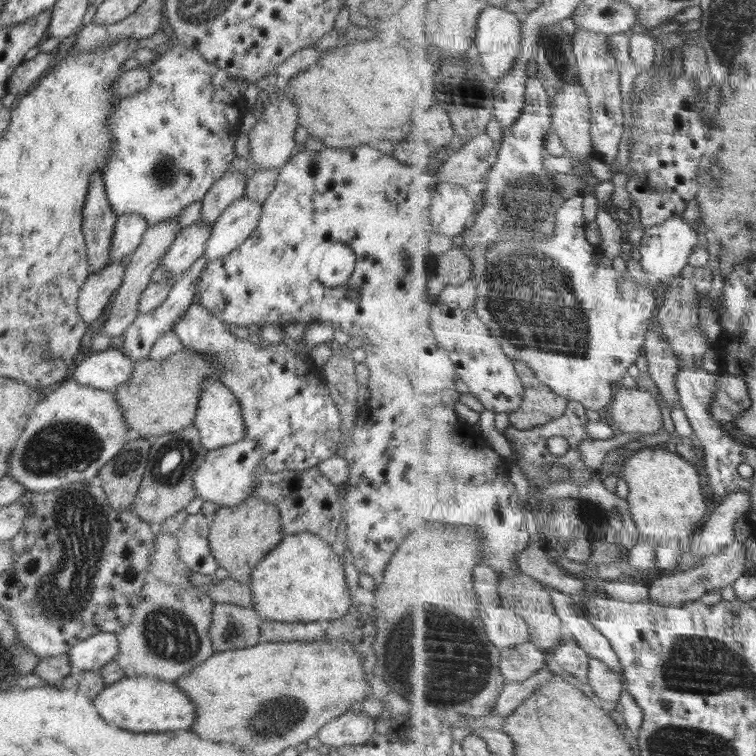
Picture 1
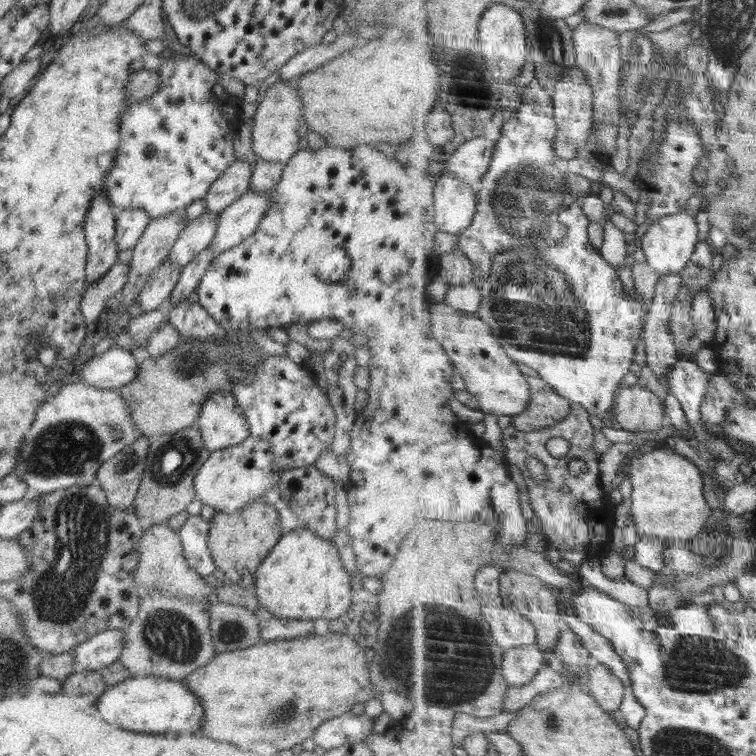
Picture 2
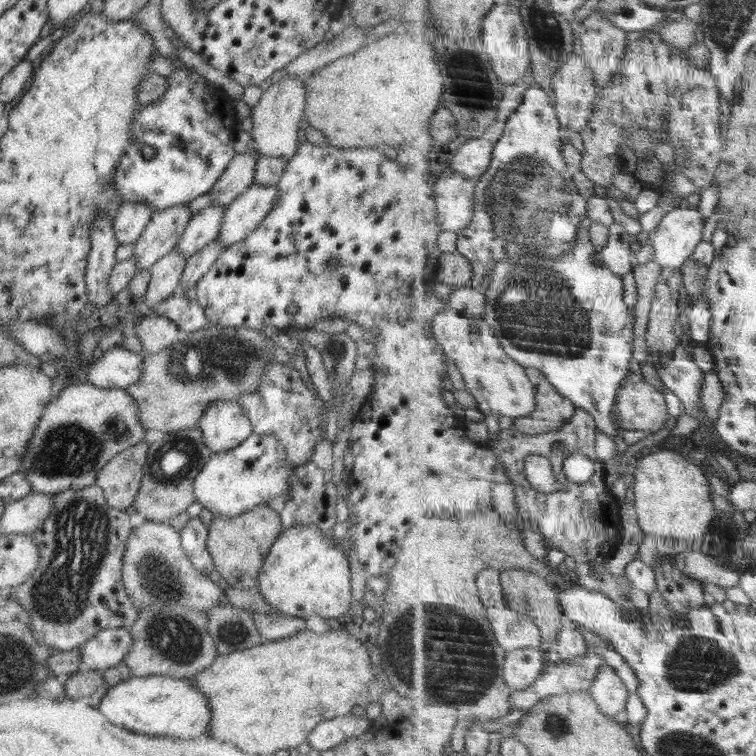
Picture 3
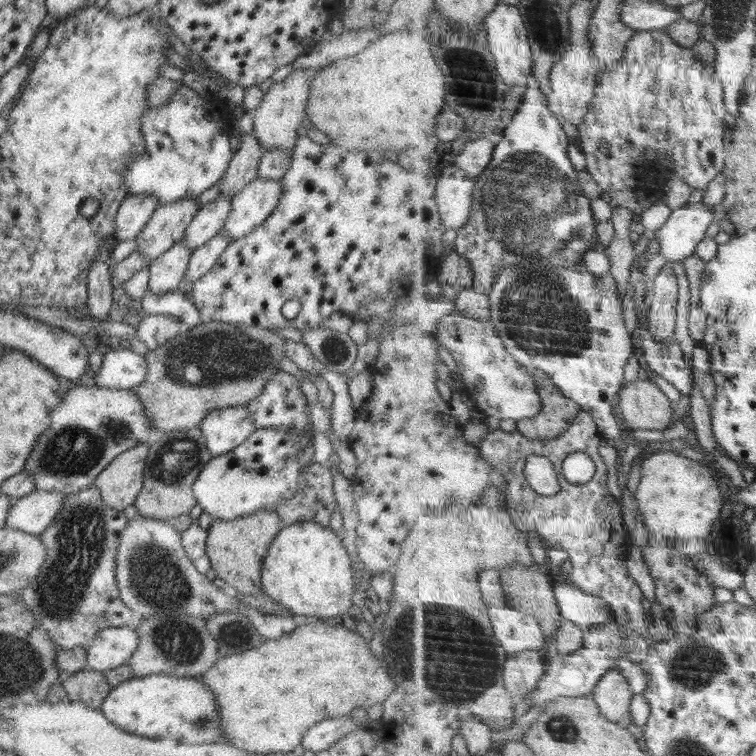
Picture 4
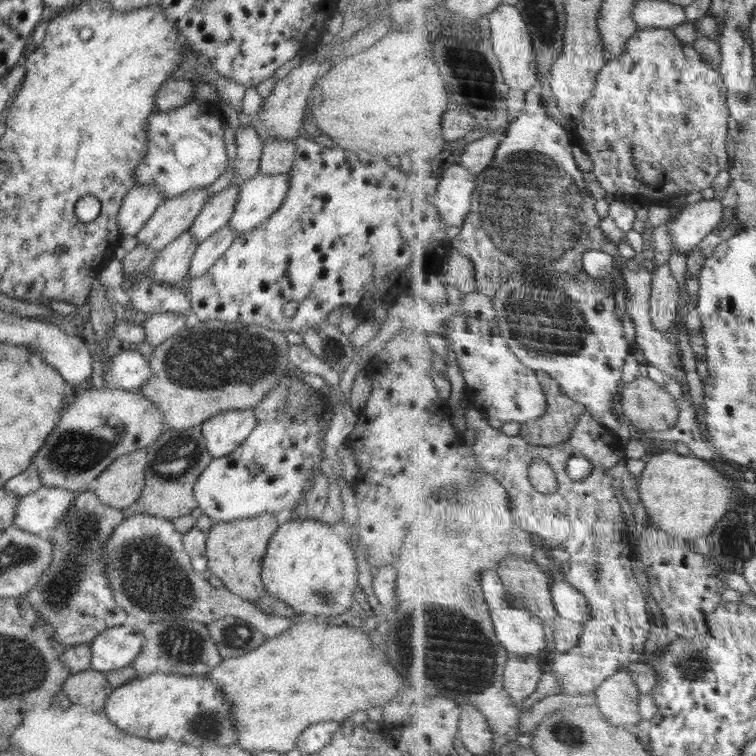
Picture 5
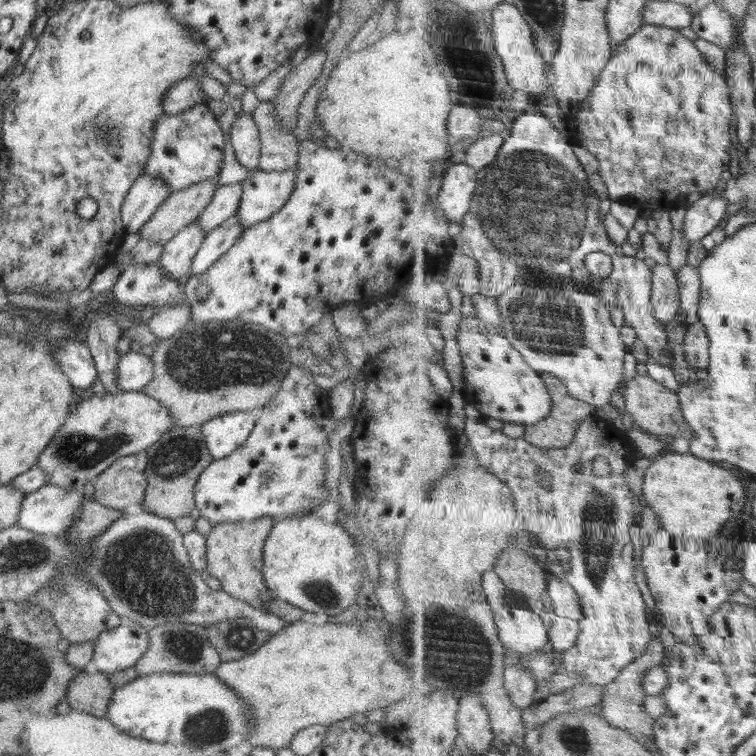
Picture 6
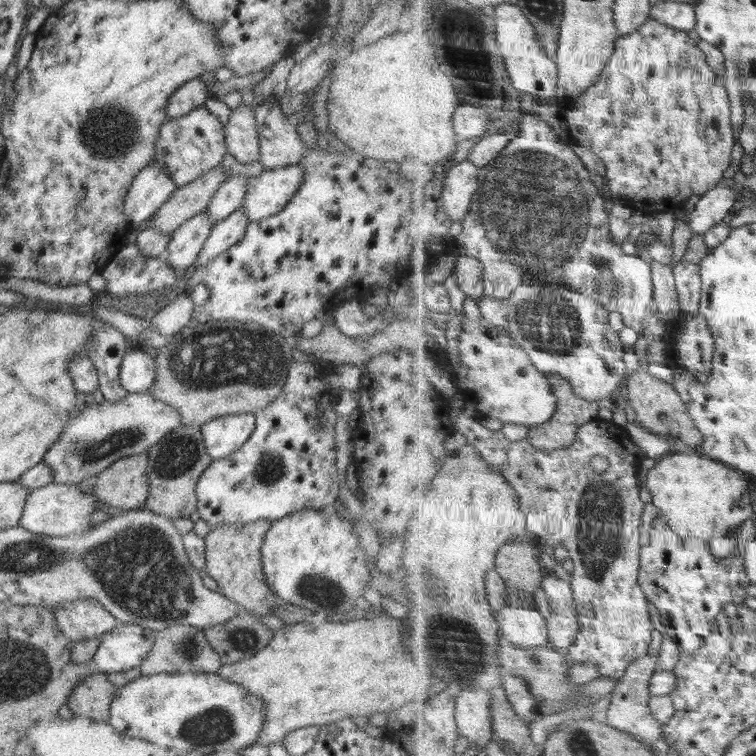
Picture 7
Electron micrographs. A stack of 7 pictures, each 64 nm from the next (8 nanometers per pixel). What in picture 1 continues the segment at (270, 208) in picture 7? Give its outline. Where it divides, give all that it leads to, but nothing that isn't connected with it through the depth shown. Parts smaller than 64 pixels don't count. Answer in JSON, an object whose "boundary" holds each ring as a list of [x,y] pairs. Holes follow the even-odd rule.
{"boundary":[[[244,195],[224,209],[206,241],[203,256],[208,262],[228,255],[252,235],[262,215],[261,206],[247,200]]]}

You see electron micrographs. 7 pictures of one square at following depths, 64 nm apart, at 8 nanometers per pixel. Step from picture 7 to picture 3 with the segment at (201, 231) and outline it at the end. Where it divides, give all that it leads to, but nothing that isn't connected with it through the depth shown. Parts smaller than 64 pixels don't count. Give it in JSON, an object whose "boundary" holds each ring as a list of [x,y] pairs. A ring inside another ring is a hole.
{"boundary":[[[173,249],[151,266],[150,281],[143,296],[149,307],[160,304],[162,300],[178,292],[185,264],[186,259],[182,258],[182,254]]]}

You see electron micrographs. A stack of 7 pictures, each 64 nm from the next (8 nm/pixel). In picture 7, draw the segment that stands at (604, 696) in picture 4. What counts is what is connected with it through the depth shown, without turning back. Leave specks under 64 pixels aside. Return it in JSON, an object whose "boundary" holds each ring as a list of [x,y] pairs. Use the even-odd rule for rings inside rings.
{"boundary":[[[646,655],[634,661],[626,674],[618,680],[615,689],[611,692],[611,704],[606,711],[610,725],[620,730],[633,734],[636,738],[643,741],[646,745],[663,747],[664,741],[664,723],[660,722],[650,708],[650,683],[652,677],[658,669],[659,656]]]}

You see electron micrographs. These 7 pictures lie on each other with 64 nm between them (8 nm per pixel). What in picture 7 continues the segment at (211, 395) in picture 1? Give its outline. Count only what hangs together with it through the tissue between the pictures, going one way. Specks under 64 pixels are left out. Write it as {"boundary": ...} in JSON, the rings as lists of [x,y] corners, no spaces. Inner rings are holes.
{"boundary":[[[253,414],[220,416],[201,427],[206,452],[213,460],[230,456],[248,440],[255,428]]]}

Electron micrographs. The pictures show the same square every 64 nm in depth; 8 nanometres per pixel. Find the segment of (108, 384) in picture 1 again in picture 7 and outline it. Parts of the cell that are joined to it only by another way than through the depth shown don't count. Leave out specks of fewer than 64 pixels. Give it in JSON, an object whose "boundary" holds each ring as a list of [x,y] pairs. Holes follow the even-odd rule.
{"boundary":[[[139,347],[126,350],[119,368],[119,381],[124,390],[128,393],[146,393],[152,387],[154,377],[154,357]]]}

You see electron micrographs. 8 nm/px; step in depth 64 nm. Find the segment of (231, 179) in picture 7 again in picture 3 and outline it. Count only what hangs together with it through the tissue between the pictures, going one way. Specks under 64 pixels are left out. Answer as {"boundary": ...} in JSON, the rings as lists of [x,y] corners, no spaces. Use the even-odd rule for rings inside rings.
{"boundary":[[[210,205],[198,214],[191,216],[174,248],[182,254],[182,258],[190,258],[198,250],[202,250],[206,244],[217,240],[224,220],[224,211],[226,211],[226,207],[220,208]]]}

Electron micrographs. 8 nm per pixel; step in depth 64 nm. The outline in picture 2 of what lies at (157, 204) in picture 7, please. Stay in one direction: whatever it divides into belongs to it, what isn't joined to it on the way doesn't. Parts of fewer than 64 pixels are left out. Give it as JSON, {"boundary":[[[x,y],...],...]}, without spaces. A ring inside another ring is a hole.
{"boundary":[[[142,208],[117,211],[115,220],[114,240],[118,253],[133,250],[133,246],[138,244],[138,240],[150,222],[148,214]]]}

